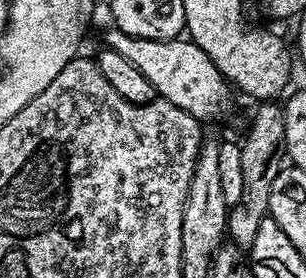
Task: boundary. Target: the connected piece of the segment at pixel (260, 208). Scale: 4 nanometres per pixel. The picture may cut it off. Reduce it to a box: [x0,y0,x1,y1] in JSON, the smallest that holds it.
[227,102,286,251]

